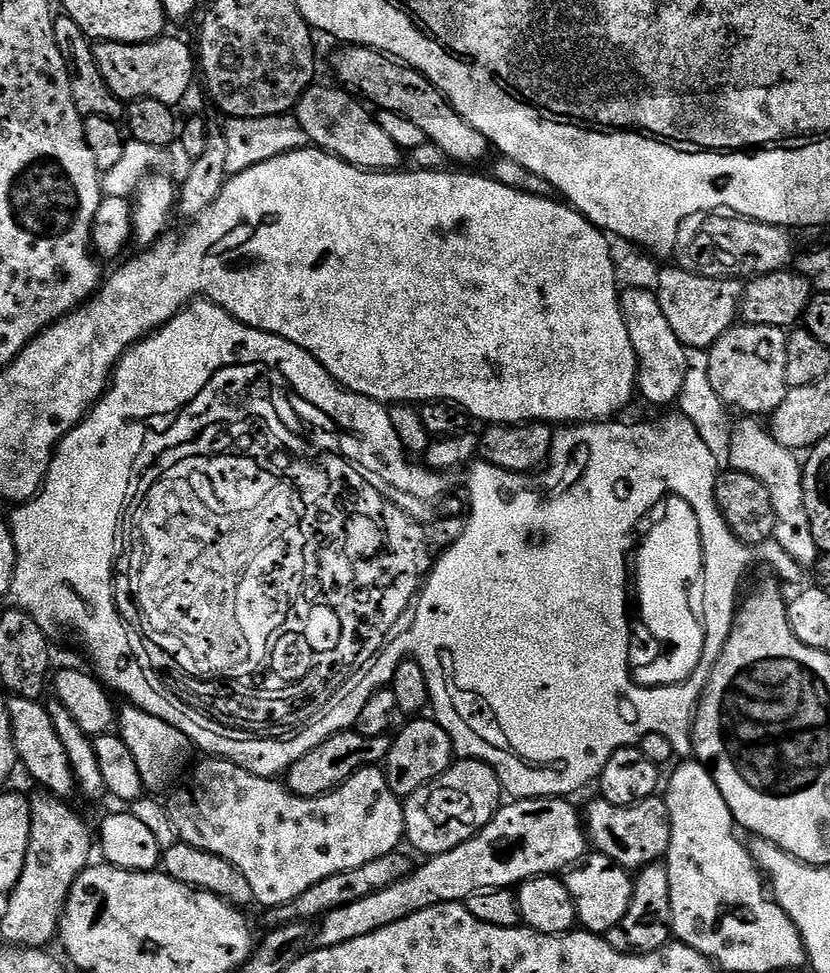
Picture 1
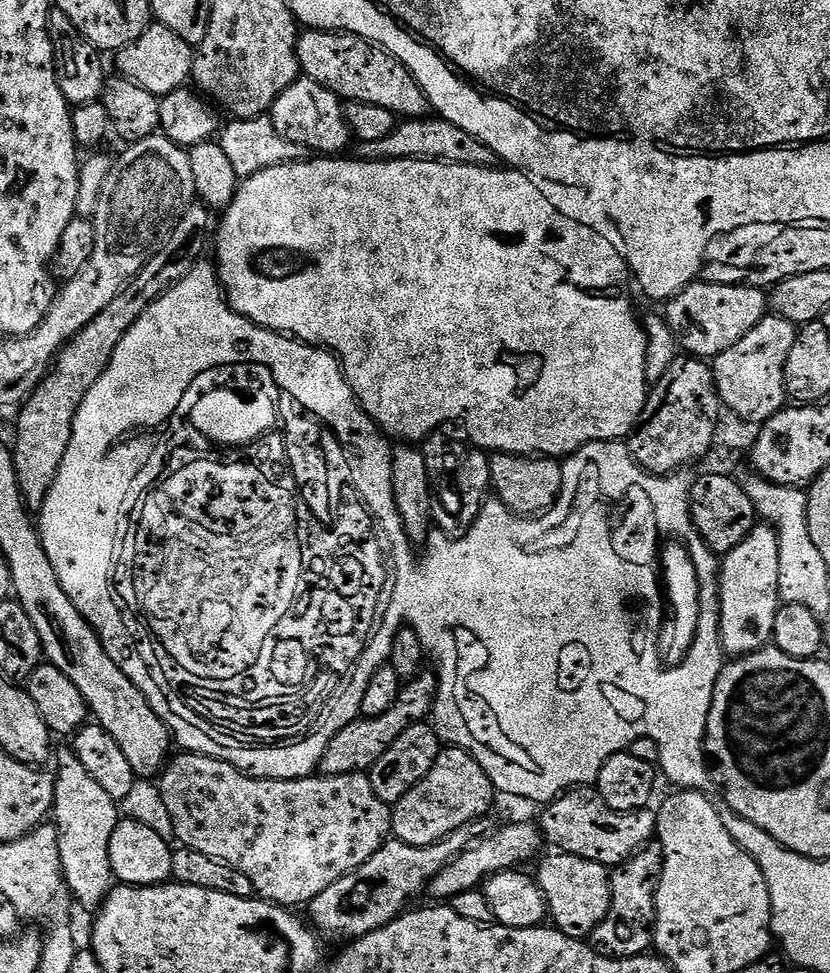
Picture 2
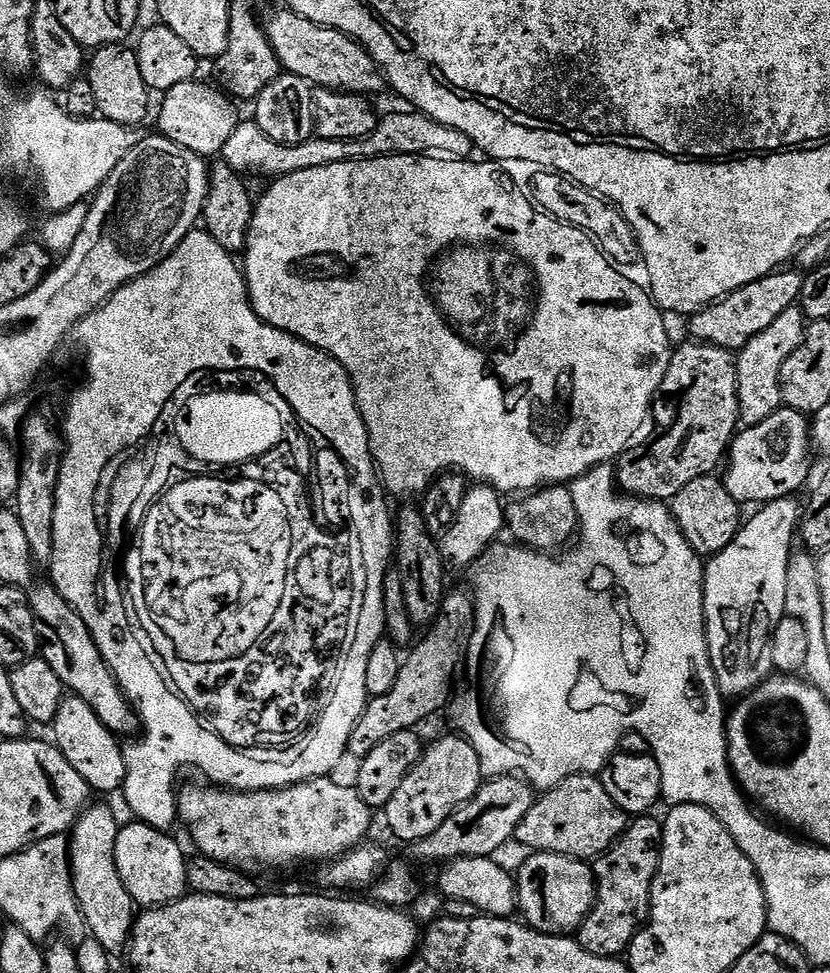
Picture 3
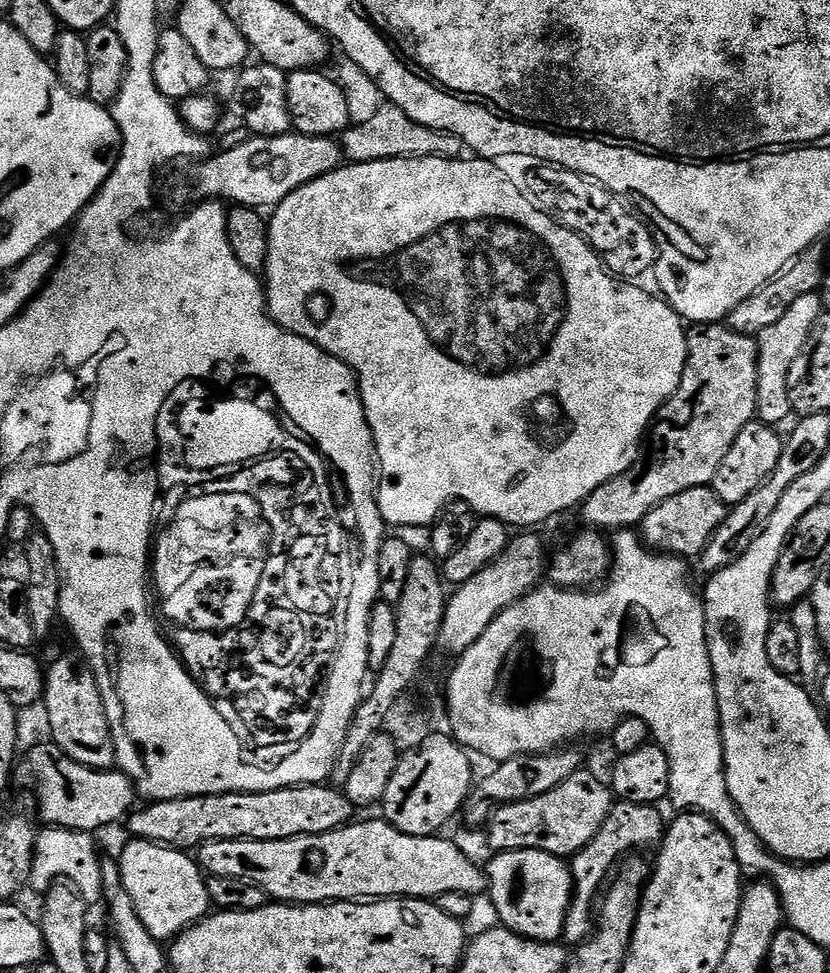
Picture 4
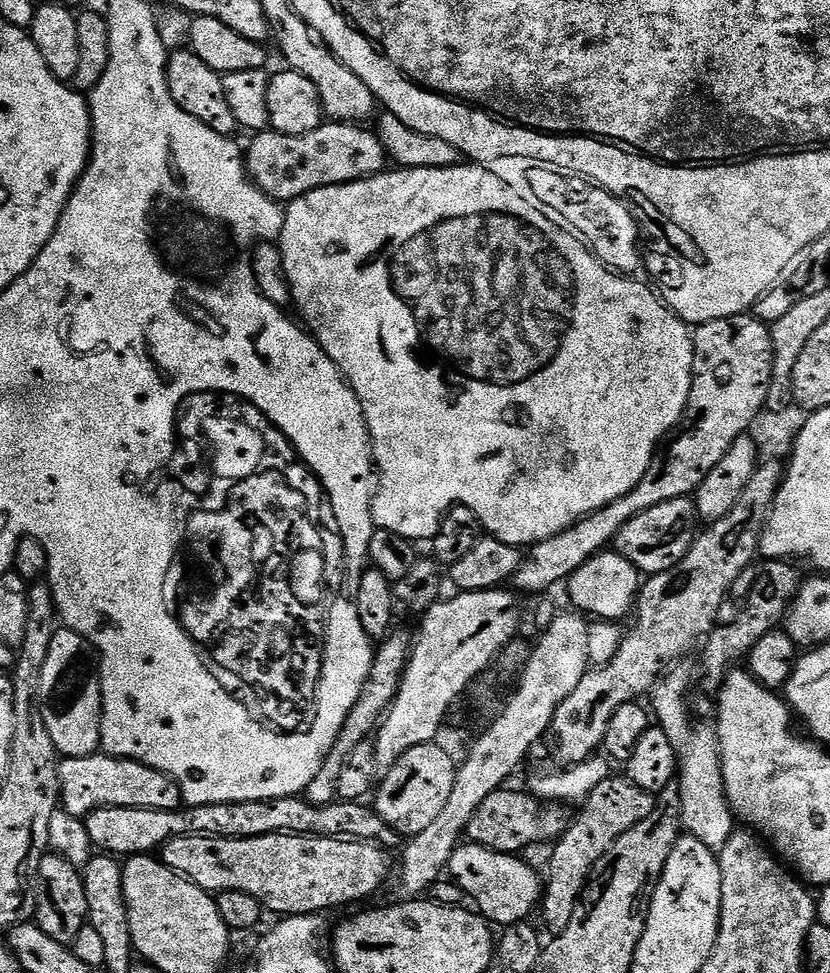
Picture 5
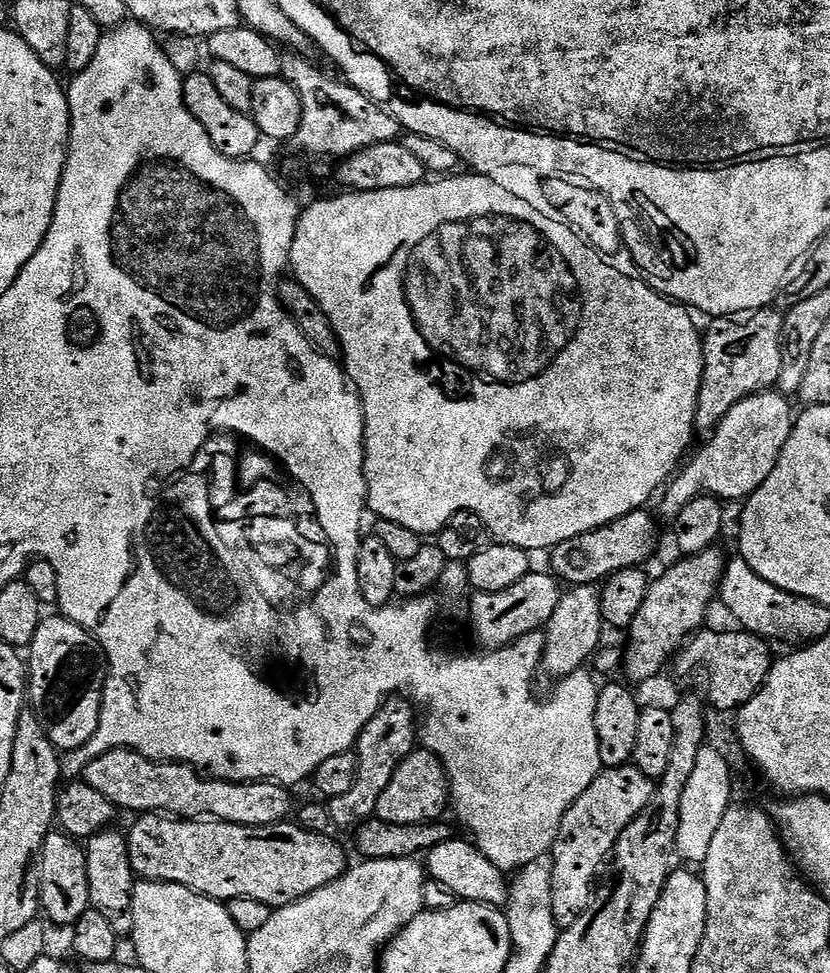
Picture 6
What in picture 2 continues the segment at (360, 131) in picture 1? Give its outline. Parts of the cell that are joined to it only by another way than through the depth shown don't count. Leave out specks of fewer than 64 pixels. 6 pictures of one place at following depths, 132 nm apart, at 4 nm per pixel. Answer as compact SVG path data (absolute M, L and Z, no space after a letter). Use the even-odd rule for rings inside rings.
M301 78L291 84L274 102L270 113L274 129L291 143L306 147L312 154L340 154L350 141L348 120L340 97L335 96L326 86Z

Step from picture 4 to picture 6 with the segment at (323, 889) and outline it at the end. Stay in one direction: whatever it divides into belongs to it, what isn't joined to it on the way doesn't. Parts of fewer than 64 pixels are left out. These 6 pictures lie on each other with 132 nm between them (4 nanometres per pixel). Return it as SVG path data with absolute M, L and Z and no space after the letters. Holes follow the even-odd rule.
M140 814L135 817L132 829L127 829L130 866L140 880L170 882L194 889L212 900L227 902L234 898L254 898L266 902L272 909L284 908L322 890L337 880L349 867L350 860L331 840L331 835L308 832L296 822L281 822L255 828L227 824L221 820L182 820L167 814Z

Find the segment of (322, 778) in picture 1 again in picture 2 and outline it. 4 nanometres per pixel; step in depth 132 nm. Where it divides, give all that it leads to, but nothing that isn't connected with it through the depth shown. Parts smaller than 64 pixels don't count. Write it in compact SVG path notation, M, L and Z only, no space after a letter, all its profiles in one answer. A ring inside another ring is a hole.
M424 670L419 676L413 676L401 687L398 702L394 702L394 706L390 706L386 714L354 719L345 728L338 730L338 734L334 734L330 746L326 746L326 754L322 754L319 771L326 776L367 773L374 762L378 762L378 758L382 758L382 754L386 754L386 750L394 746L395 740L406 734L406 730L410 730L410 726L427 721L433 715L439 685L435 671Z

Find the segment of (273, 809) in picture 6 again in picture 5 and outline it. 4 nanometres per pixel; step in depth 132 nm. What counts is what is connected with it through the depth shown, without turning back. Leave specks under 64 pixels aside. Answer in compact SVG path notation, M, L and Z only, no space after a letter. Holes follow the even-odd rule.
M97 754L74 758L69 756L60 760L60 798L63 811L86 818L94 810L106 806L134 806L142 810L177 810L181 807L182 797L180 788L171 776L165 772L154 770L137 760L123 760L121 756Z

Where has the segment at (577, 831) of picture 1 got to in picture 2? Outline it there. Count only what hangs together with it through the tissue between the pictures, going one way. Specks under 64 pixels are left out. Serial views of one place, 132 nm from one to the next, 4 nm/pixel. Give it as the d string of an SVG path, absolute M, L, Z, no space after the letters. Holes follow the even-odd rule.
M535 823L508 824L505 828L499 828L489 832L483 840L476 841L471 848L455 856L442 870L438 870L426 889L427 895L436 899L433 901L450 902L466 890L479 889L494 874L505 872L508 868L519 869L527 860L535 861L541 855L542 833Z

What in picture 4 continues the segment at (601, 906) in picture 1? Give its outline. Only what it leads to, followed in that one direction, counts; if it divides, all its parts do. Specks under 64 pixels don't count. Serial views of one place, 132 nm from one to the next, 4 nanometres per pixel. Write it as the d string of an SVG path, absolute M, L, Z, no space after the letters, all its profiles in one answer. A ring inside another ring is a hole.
M514 850L513 852L498 852L486 864L488 878L487 895L492 896L492 904L496 907L496 916L503 927L514 934L523 936L526 940L536 940L540 944L550 944L559 941L564 934L566 918L572 905L572 870L561 857L546 854L542 850Z

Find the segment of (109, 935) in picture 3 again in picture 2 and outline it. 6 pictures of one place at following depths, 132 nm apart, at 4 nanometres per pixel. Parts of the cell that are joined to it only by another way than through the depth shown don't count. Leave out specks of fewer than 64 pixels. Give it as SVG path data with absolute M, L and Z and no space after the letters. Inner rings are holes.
M71 747L57 751L54 756L56 790L52 816L58 834L60 868L71 899L84 908L99 909L114 887L110 866L110 834L122 819L121 809L102 785L82 766L78 754Z

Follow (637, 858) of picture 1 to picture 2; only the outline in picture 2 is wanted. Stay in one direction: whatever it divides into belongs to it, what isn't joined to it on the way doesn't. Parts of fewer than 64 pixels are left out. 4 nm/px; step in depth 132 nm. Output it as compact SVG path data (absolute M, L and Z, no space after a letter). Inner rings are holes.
M577 786L557 796L541 812L544 813L538 819L538 827L543 839L553 844L553 849L598 862L609 870L653 843L656 834L656 812L651 807L633 812L610 810L592 786Z

